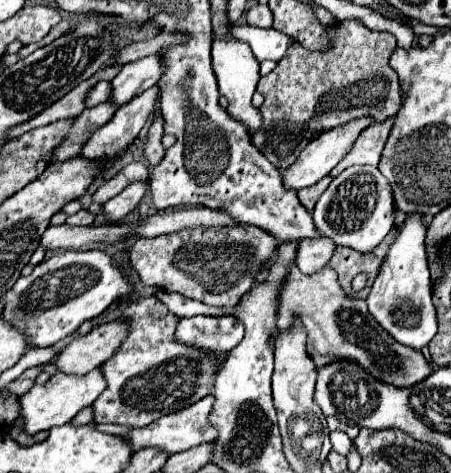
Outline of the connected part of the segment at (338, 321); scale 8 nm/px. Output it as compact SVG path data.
M293 264L285 280L287 282L283 282L279 292L277 326L279 330L287 330L297 318L301 320L307 330L307 354L317 368L339 360L349 360L367 370L375 380L393 384L397 388L411 388L431 376L433 368L423 358L423 354L391 338L391 334L385 332L383 326L365 312L365 300L349 298L339 286L331 266L325 266L323 270L307 276L301 274Z

